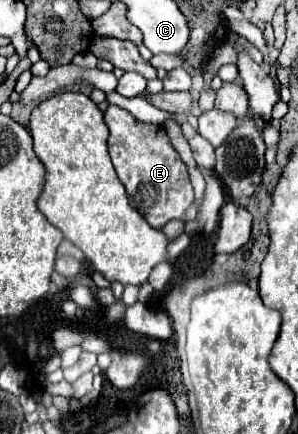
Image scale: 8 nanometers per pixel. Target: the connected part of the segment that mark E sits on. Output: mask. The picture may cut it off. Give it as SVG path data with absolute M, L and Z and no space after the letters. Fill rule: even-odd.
M110 106L104 112L104 120L110 130L110 158L134 210L138 210L154 228L162 228L170 220L182 220L194 200L194 190L188 178L188 168L168 142L166 130L162 126L138 122L130 112L118 106Z

